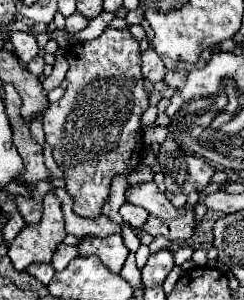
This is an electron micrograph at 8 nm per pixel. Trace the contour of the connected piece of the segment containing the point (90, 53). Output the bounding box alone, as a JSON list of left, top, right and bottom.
[44,27,148,219]

